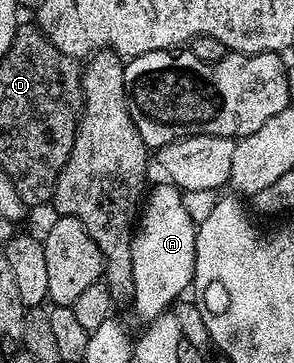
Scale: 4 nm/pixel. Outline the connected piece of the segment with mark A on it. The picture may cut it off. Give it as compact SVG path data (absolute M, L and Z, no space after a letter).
M168 182L148 189L139 209L139 223L132 234L131 270L133 292L131 303L141 322L154 320L170 311L173 303L190 291L195 270L197 224L187 214L182 191Z

